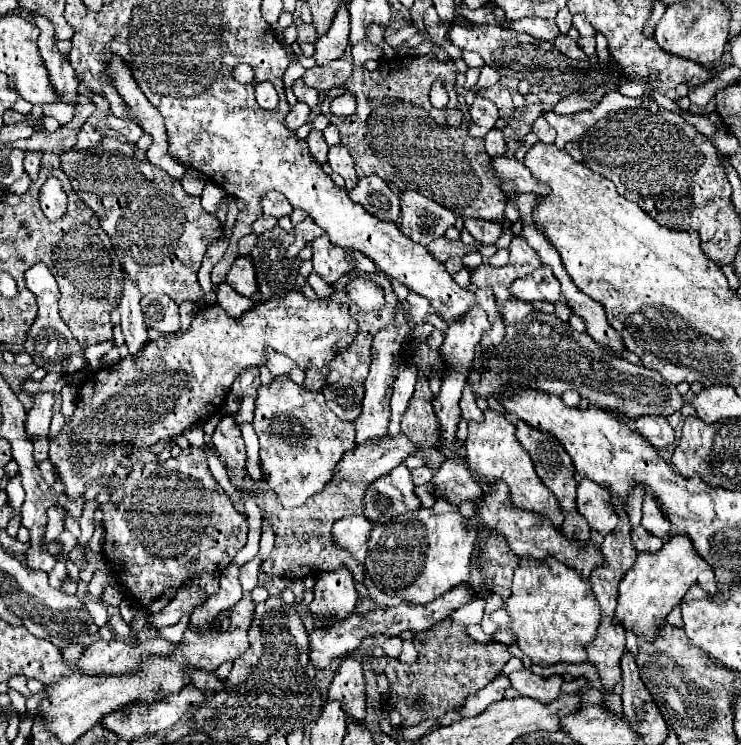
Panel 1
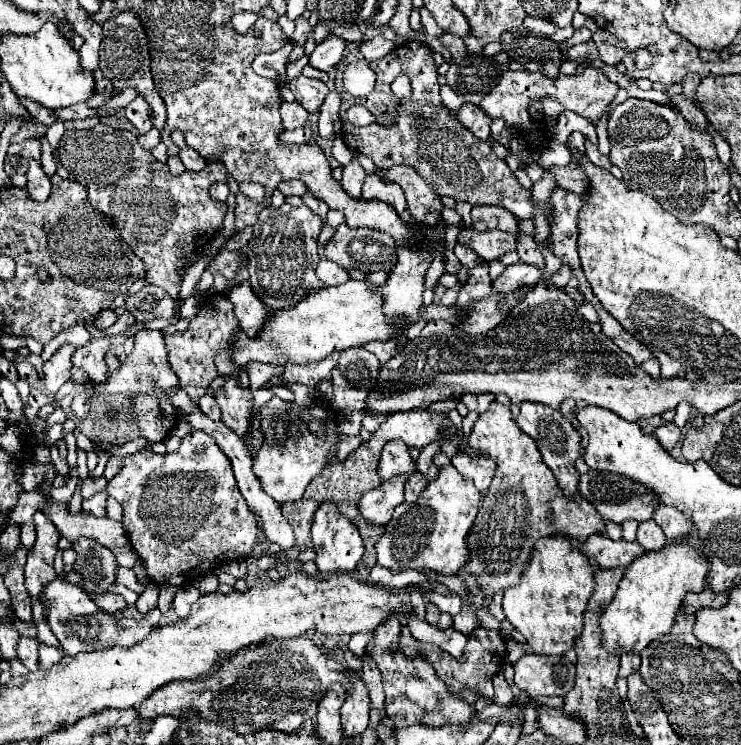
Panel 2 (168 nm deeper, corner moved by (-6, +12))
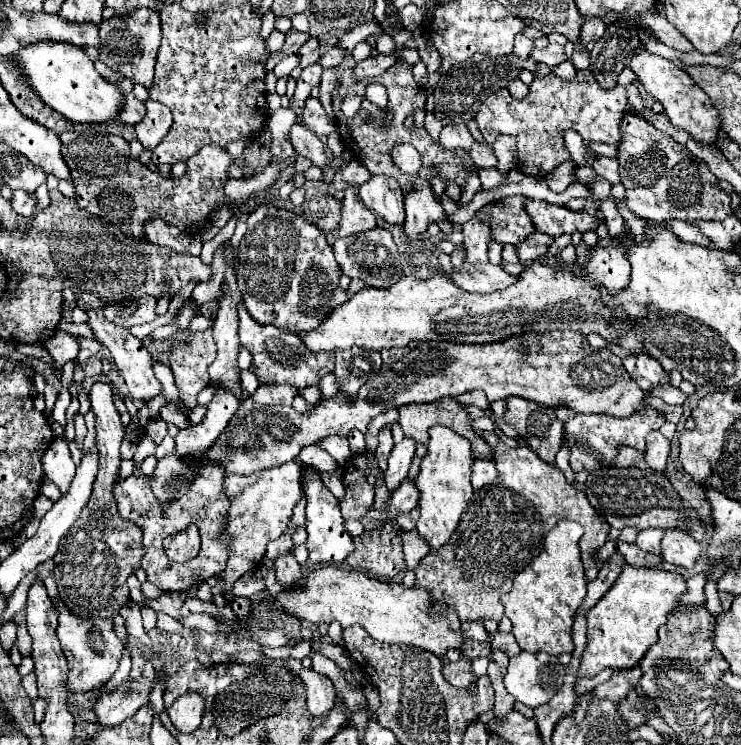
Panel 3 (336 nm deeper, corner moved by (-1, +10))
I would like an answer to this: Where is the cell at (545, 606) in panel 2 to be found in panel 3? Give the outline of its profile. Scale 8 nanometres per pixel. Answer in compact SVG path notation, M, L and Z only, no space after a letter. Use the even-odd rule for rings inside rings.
M571 520L559 522L545 538L545 546L541 554L531 560L531 564L519 572L513 580L513 588L509 594L501 598L505 606L505 616L513 622L513 636L517 638L521 650L525 652L547 652L547 654L563 654L563 652L573 652L573 642L571 642L571 626L573 626L573 616L577 608L581 606L585 598L585 588L587 580L583 574L583 564L581 564L581 554L579 554L579 538L583 536L583 526Z

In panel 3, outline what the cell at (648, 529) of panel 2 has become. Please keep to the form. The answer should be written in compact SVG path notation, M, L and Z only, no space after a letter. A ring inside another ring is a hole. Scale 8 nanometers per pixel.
M645 528L645 530L641 530L641 532L637 534L635 544L637 544L641 550L645 550L645 552L661 554L661 546L659 546L661 538L663 538L663 530L659 530L659 528Z

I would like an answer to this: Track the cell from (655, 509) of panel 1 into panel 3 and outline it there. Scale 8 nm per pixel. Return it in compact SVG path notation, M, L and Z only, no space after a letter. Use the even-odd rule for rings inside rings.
M679 528L665 530L661 548L663 548L663 558L669 564L675 564L681 568L693 568L697 558L703 554L701 546L691 538L691 534Z

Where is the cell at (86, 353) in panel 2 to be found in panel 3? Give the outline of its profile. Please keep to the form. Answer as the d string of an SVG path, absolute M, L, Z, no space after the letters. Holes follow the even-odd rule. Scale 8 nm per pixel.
M95 382L89 390L91 410L95 414L95 430L97 430L97 446L99 446L99 474L93 486L93 494L75 526L67 532L67 538L59 542L59 550L53 556L55 560L55 580L59 586L59 596L77 616L101 616L113 618L119 608L129 602L127 576L141 566L143 546L141 546L141 530L123 520L117 512L113 500L113 484L117 480L121 454L119 446L125 436L121 416L113 404L113 392L107 382Z

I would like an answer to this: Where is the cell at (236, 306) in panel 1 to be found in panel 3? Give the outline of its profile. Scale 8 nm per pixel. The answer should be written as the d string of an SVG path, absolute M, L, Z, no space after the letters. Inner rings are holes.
M243 300L239 304L239 340L241 346L245 346L253 354L253 372L261 384L289 384L295 388L315 386L325 374L333 372L335 366L335 352L309 352L303 342L291 334L289 330L279 330L277 326L263 326L259 322L253 322L253 318L247 314L247 308L243 306Z

